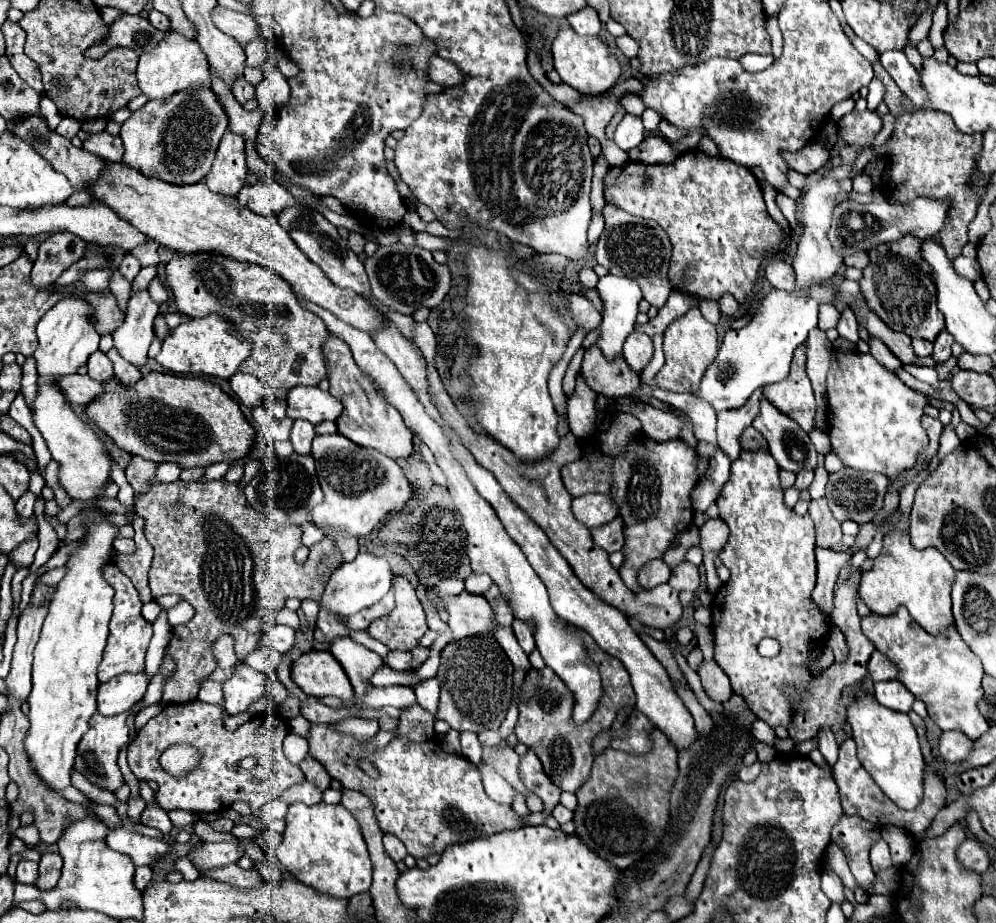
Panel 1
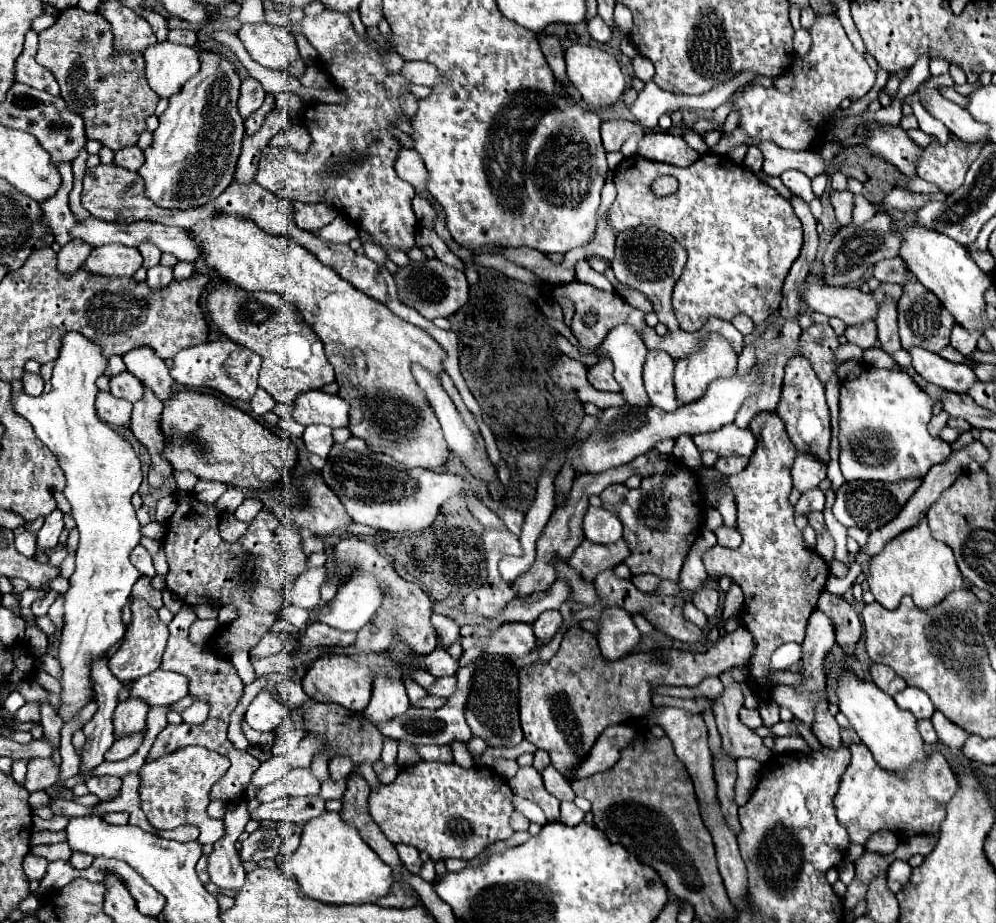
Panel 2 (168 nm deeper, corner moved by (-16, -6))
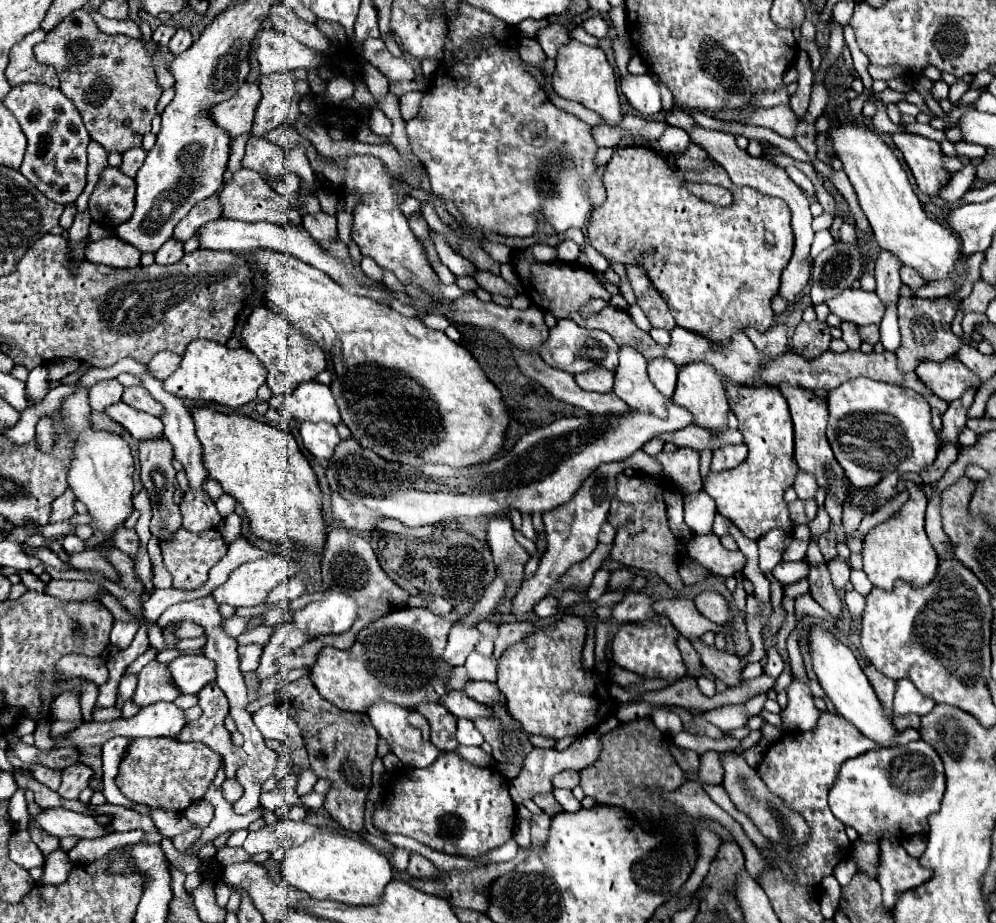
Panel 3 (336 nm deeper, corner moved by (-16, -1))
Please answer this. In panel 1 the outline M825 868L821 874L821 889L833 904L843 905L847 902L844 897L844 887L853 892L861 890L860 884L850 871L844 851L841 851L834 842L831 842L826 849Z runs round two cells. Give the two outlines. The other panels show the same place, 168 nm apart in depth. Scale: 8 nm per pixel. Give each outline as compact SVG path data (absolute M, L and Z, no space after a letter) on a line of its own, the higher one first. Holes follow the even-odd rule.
M831 842L826 849L825 868L838 874L843 887L847 887L853 892L861 890L860 884L858 884L858 881L856 881L856 878L850 871L844 851L841 851L840 847L837 847L834 842Z
M825 869L821 875L821 889L826 897L828 897L833 904L837 905L843 905L847 902L846 897L844 897L843 883L841 883L838 874L830 869Z

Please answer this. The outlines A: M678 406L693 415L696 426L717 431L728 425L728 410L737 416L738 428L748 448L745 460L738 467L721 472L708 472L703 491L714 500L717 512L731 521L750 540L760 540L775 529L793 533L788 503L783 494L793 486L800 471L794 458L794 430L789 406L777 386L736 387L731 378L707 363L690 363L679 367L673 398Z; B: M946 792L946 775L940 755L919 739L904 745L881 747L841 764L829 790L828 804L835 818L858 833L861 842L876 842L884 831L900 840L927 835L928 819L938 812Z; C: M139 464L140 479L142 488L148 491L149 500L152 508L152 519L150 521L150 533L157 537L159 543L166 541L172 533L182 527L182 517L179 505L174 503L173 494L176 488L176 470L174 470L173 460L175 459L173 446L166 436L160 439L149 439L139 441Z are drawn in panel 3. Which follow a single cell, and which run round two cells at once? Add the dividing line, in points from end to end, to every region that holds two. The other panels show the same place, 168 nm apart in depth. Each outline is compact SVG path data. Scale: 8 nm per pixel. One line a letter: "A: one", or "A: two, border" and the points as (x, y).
A: two, border (732, 383), (726, 387), (729, 407), (731, 409)
B: one
C: one

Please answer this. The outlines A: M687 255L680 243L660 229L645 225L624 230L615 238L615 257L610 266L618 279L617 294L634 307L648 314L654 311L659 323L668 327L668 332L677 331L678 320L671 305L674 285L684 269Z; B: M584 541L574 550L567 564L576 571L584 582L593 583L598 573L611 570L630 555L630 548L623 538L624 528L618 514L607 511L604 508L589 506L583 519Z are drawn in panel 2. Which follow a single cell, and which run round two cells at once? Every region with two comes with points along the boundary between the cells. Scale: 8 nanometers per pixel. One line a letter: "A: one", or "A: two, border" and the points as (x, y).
A: two, border (619, 285), (622, 283), (639, 290), (651, 302), (653, 310)
B: two, border (585, 538), (602, 544), (609, 544), (623, 538)

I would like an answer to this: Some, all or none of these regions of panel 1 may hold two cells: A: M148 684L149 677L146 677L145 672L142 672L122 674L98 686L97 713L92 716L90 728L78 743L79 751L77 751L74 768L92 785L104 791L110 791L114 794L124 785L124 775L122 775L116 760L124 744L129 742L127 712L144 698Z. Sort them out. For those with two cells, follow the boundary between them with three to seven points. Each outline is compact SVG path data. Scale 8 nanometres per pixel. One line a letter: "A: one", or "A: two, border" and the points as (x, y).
A: two, border (97, 713), (100, 712), (105, 715), (126, 714)

